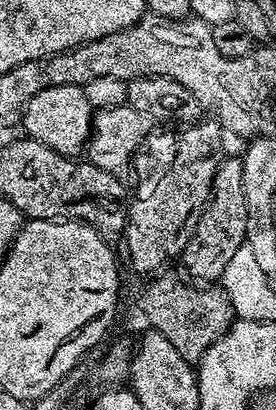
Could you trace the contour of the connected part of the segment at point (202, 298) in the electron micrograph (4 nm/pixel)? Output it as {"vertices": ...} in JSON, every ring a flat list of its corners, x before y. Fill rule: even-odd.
{"vertices":[[177,278,152,279,153,283,141,294,141,314,149,321,148,325,158,330,171,345,177,349,183,360,198,363,201,357,219,339,232,328,235,315,231,306,231,300,227,292,217,284,205,284,196,290,188,281,180,282]]}

